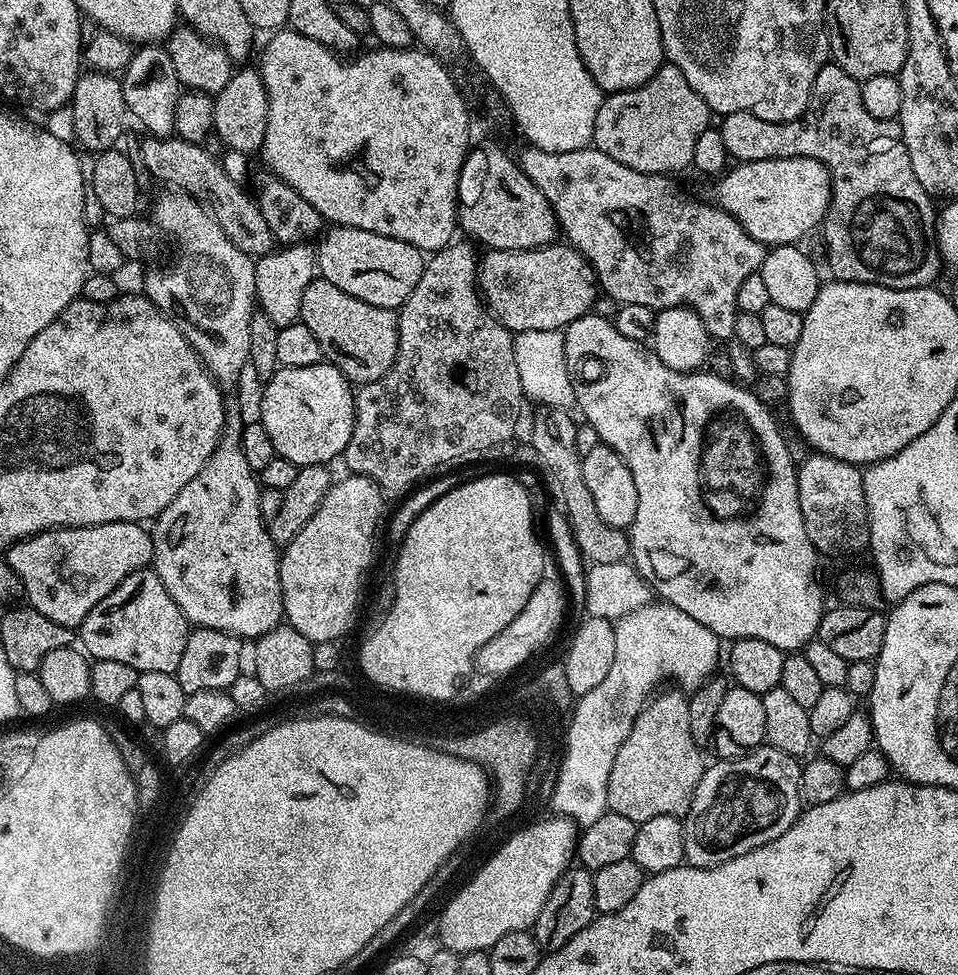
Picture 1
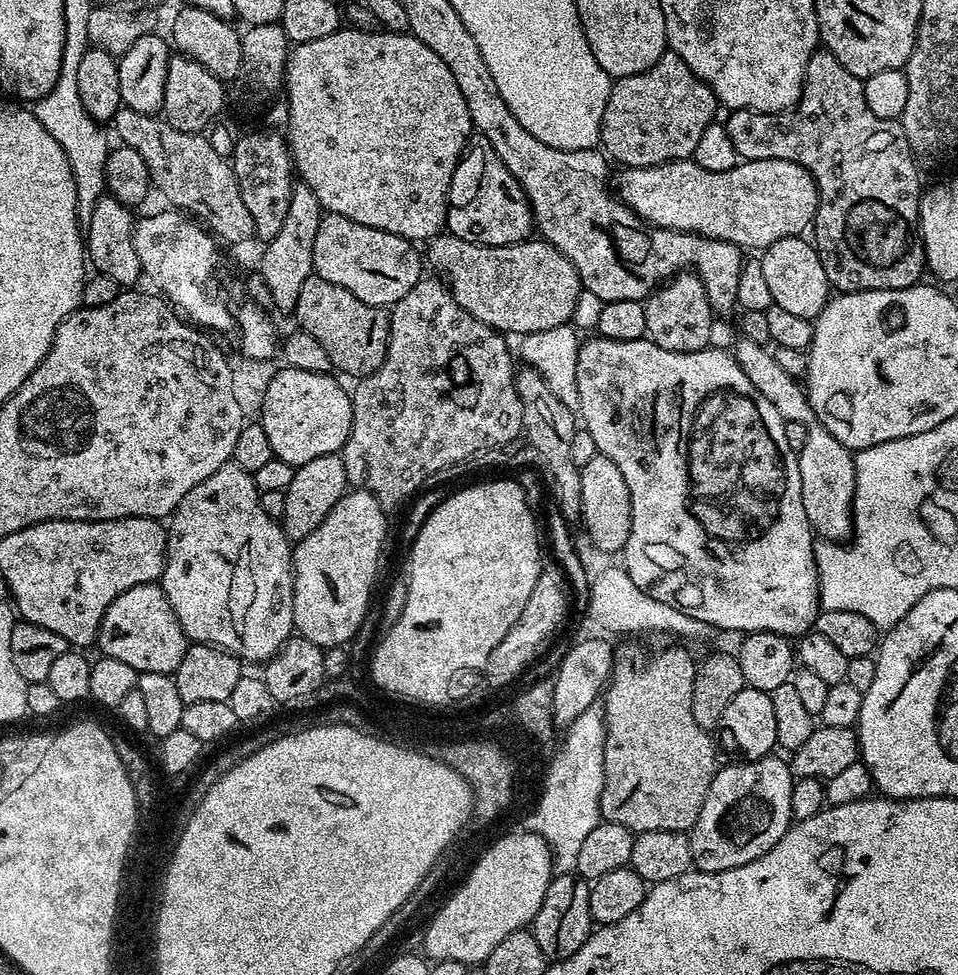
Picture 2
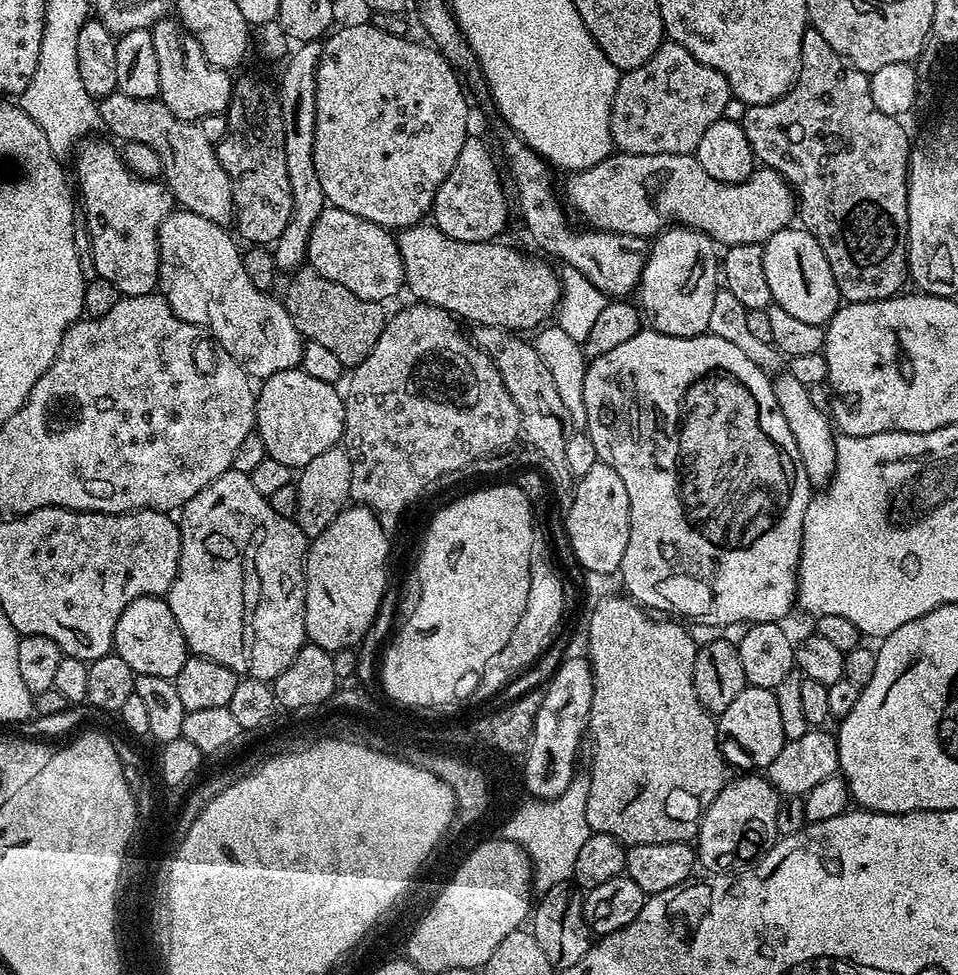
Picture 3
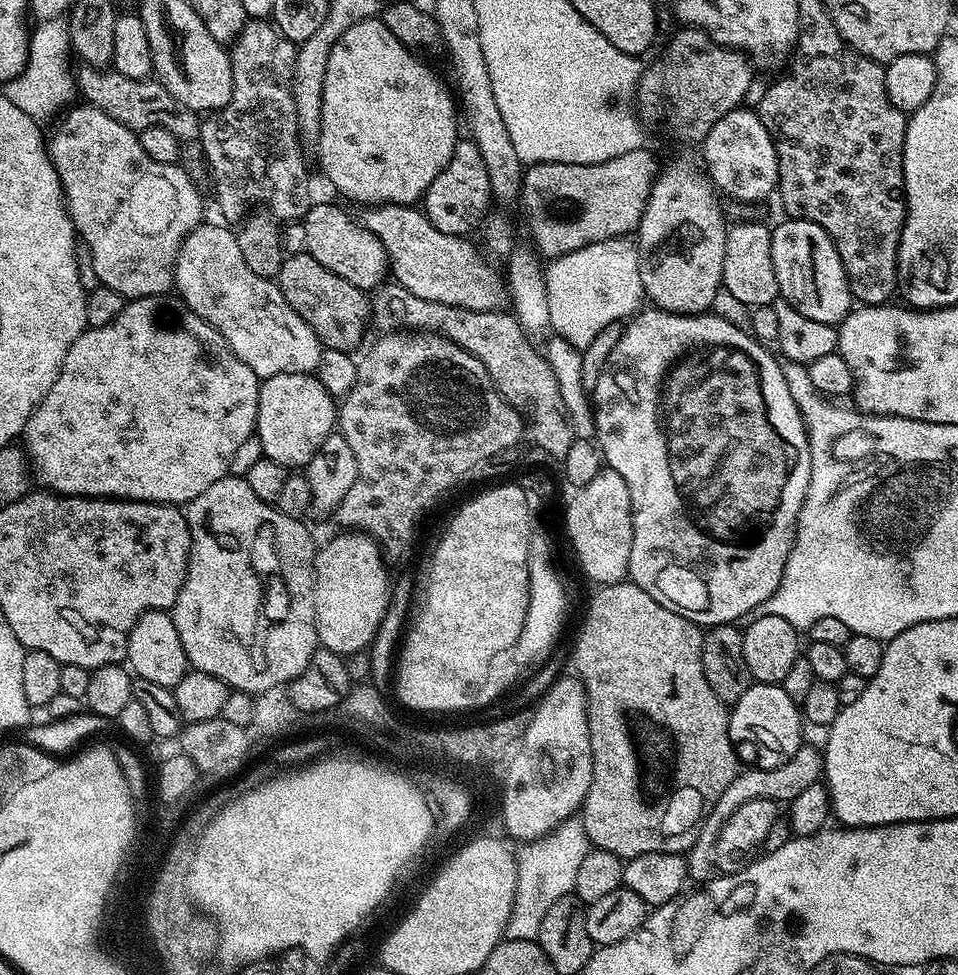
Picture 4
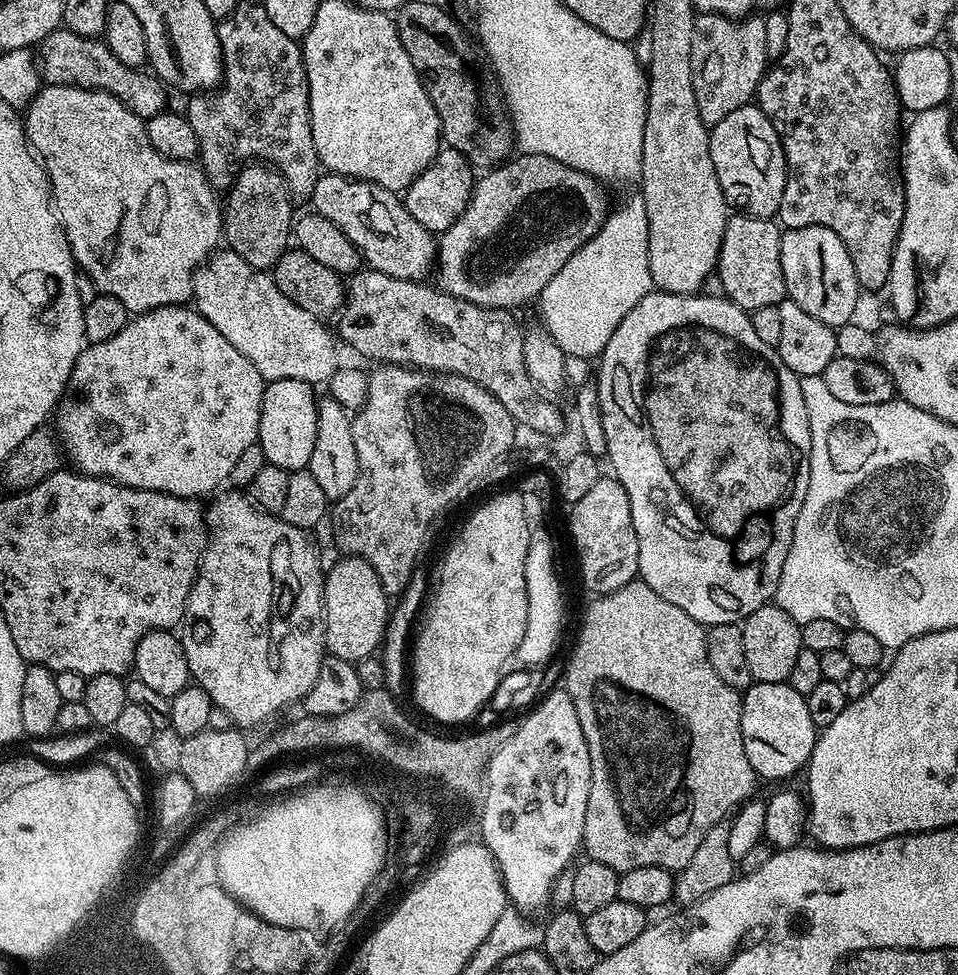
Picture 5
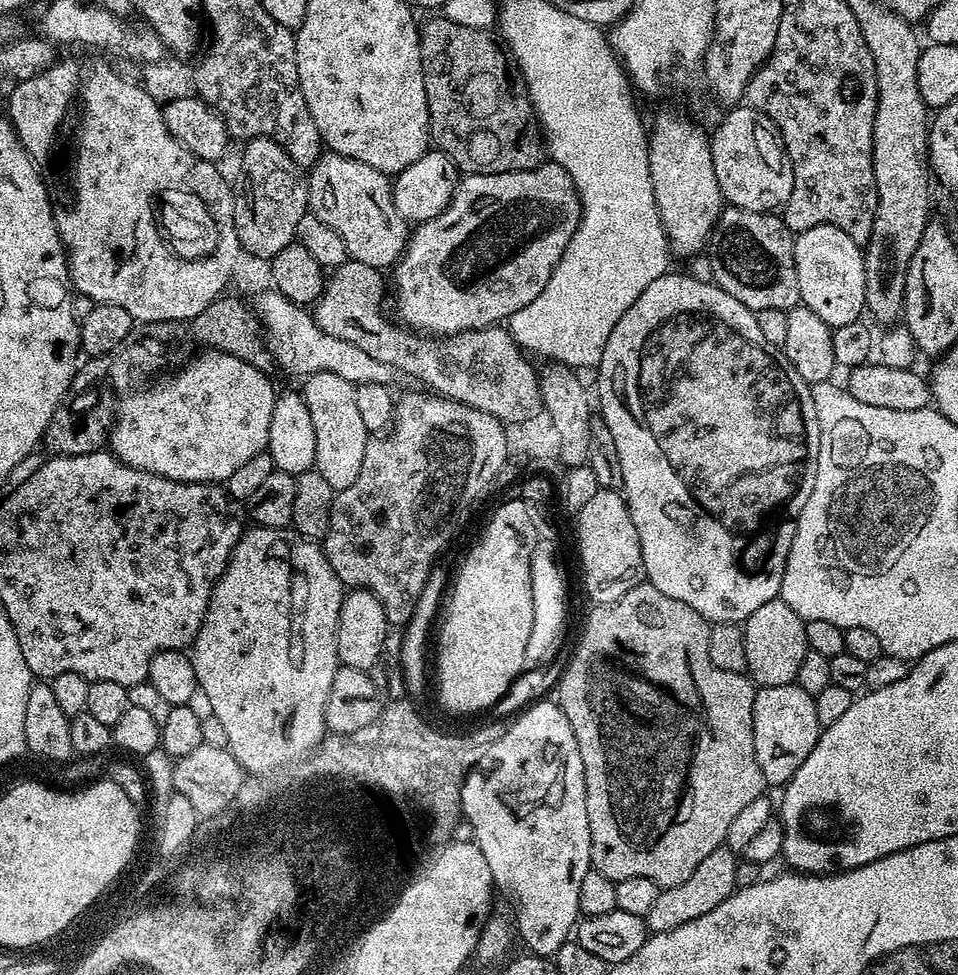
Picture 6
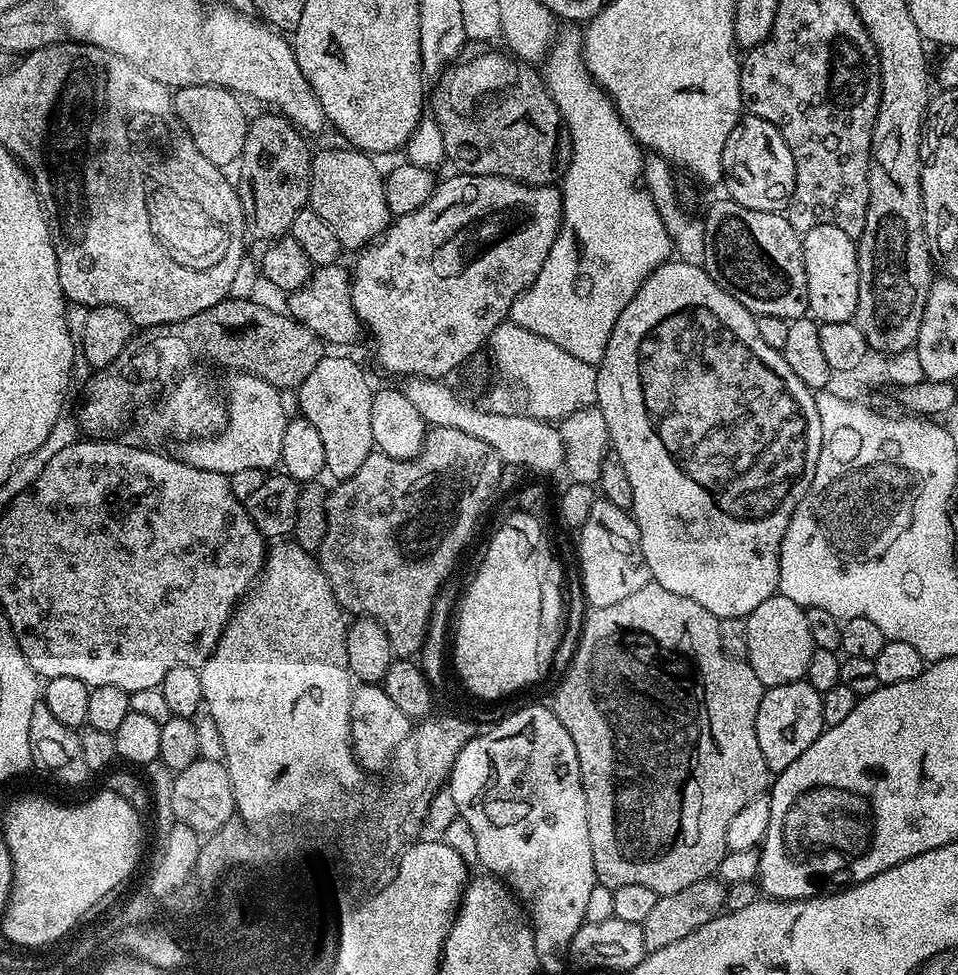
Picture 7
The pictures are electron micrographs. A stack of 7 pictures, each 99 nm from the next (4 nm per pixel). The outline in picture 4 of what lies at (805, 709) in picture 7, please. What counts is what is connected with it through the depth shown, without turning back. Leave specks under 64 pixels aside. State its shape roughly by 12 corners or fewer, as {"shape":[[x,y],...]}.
{"shape":[[752,683],[731,705],[732,743],[757,768],[805,743],[801,705],[779,684]]}

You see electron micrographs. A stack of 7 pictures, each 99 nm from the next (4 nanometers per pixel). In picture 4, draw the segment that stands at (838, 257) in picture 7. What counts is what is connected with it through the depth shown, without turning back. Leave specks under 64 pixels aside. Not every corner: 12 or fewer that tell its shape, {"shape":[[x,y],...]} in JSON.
{"shape":[[784,218],[771,233],[780,296],[839,325],[854,297],[830,234]]}

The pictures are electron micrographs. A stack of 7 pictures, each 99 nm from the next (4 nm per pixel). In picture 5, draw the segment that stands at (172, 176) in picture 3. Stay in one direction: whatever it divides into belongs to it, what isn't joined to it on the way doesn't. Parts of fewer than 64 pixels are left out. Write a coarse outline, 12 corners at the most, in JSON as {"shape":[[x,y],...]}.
{"shape":[[55,28],[38,45],[48,84],[98,88],[145,118],[165,111],[151,71],[103,39]]}

